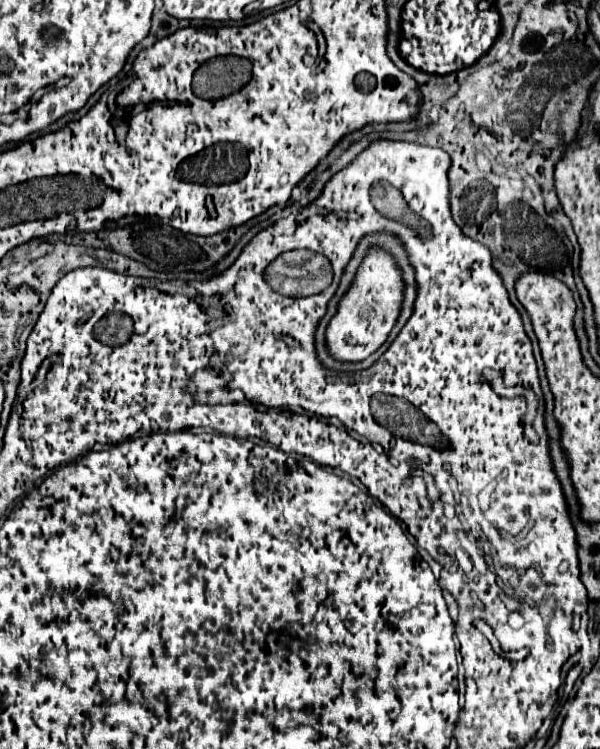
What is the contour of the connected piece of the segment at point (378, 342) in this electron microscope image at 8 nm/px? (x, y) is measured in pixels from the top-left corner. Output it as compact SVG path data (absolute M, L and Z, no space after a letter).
M374 250L370 252L362 266L358 268L358 274L338 304L336 316L330 320L330 326L326 330L326 342L328 350L338 360L364 360L372 352L382 346L382 342L388 338L402 304L402 288L404 282L400 278L400 270L394 264L394 260L382 252Z

